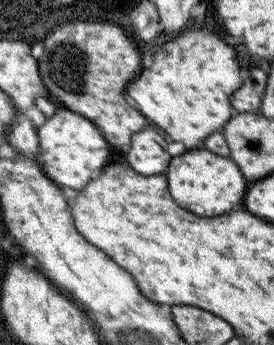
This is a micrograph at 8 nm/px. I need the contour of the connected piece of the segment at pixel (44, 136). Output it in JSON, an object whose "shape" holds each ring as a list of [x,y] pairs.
{"shape":[[[58,110],[42,126],[36,128],[38,136],[38,150],[40,150],[40,166],[44,174],[60,186],[68,186],[72,190],[80,190],[92,180],[108,162],[108,144],[100,136],[100,132],[94,128],[92,122],[84,120],[82,116]]]}

